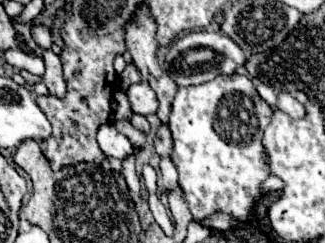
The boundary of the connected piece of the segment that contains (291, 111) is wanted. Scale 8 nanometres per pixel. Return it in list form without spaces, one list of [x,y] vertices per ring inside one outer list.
[[[280,93],[278,95],[278,103],[276,103],[276,107],[280,109],[280,111],[284,111],[286,115],[290,115],[292,119],[300,119],[300,117],[304,117],[304,107],[292,97],[292,95],[288,95],[288,93]]]

